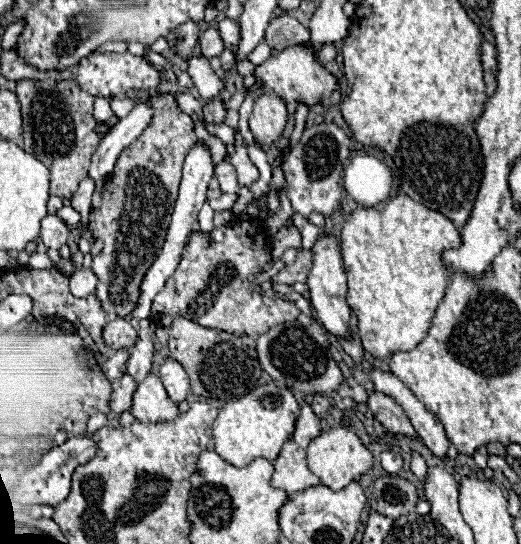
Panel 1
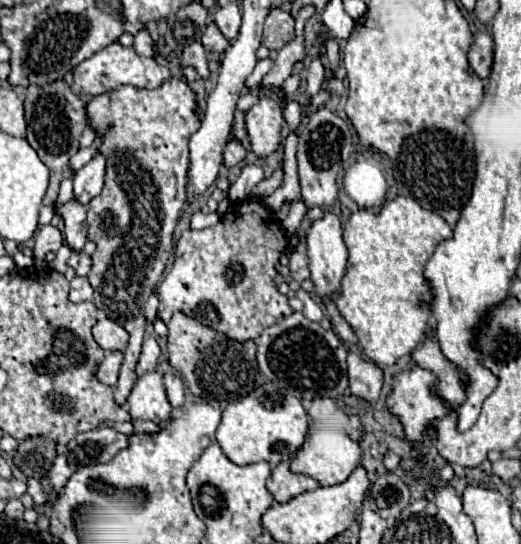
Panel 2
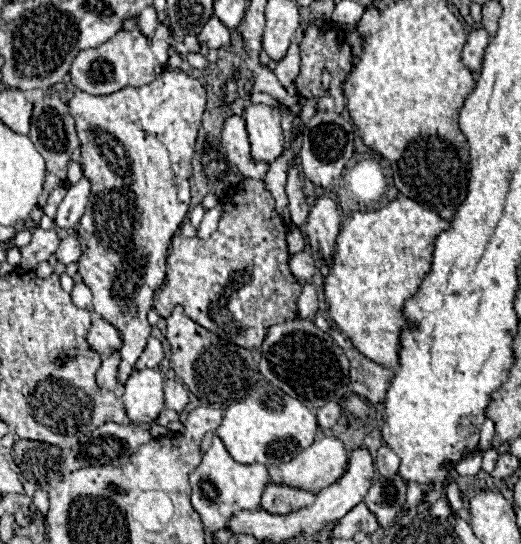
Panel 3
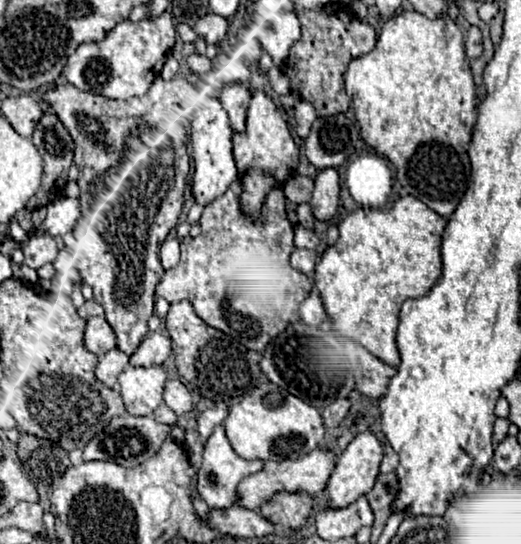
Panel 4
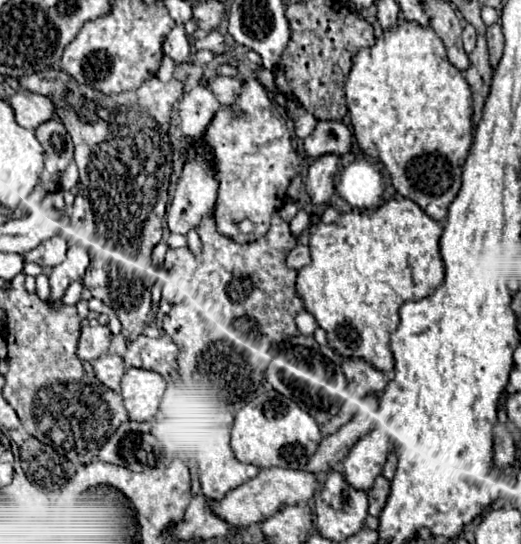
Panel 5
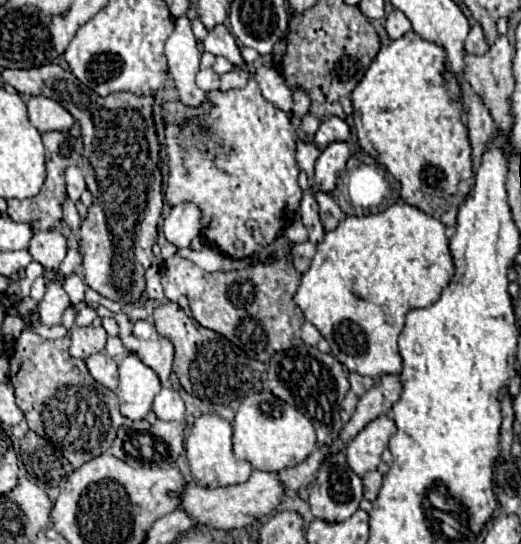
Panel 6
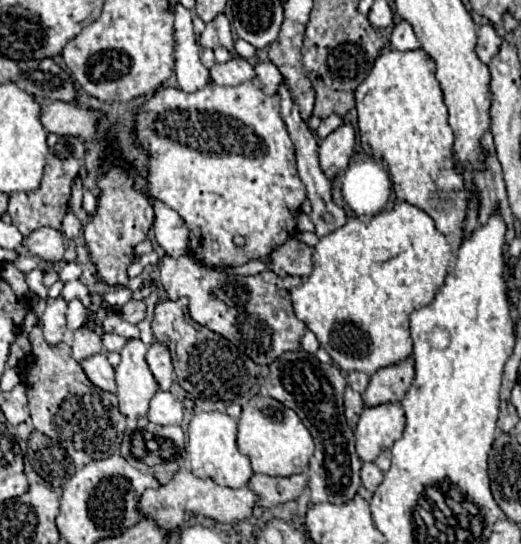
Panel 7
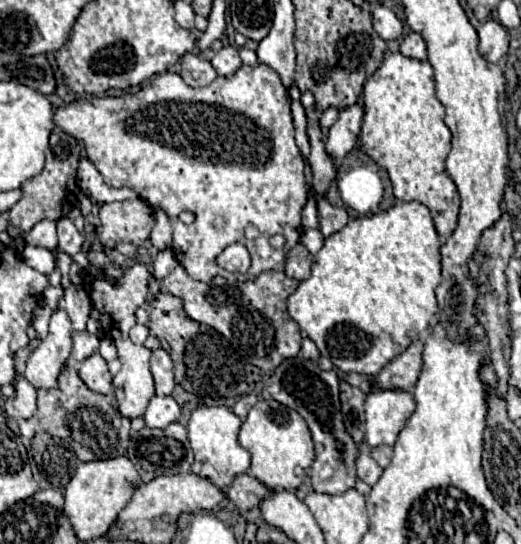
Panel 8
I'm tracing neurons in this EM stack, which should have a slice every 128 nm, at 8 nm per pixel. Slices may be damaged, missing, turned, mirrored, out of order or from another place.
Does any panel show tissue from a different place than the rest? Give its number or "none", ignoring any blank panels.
none

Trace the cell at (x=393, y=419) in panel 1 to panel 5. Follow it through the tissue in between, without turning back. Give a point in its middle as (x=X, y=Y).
(x=364, y=380)

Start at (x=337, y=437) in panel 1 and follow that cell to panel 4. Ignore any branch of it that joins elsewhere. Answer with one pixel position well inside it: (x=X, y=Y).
(x=310, y=475)

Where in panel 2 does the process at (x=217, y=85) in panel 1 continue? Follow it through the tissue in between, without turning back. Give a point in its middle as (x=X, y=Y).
(x=195, y=56)

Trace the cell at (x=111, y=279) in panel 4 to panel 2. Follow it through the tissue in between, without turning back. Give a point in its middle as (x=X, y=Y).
(x=147, y=132)

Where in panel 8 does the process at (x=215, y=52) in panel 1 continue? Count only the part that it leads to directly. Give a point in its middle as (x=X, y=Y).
(x=204, y=0)

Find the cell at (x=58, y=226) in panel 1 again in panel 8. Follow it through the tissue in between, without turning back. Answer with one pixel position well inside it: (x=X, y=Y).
(x=44, y=235)

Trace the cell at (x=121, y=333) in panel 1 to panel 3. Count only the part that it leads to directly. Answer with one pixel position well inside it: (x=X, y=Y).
(x=105, y=339)

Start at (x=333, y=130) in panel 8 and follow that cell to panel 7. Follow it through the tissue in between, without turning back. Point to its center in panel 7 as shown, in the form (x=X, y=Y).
(x=335, y=151)

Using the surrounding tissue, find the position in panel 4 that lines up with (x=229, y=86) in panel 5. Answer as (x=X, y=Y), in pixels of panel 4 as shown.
(x=235, y=84)

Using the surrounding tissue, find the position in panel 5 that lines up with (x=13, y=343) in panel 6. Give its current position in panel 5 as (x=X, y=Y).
(x=17, y=345)

